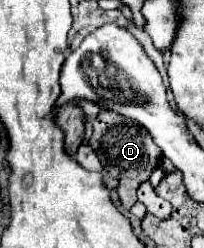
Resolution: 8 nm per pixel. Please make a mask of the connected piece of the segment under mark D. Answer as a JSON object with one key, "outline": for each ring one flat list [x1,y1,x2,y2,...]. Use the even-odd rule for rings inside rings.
{"outline":[[100,111,94,119,94,133,90,137,90,147,96,151,96,155,100,157,104,169,120,179,120,187,118,187,118,195,120,201,126,209,130,209,136,203,136,191,138,187,150,179,152,171,160,165,160,155,162,151,156,147,156,143,152,141,150,133,146,129,142,129,140,123,114,113,114,111]]}

